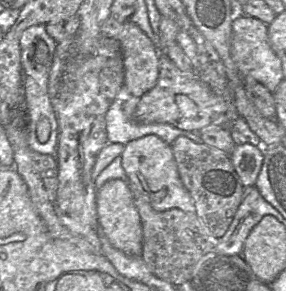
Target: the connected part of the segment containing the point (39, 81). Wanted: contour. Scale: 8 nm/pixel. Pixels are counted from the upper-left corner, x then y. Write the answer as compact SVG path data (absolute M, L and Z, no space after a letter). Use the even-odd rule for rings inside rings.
M34 25L27 29L25 29L20 36L20 50L21 50L21 68L23 73L23 90L24 90L24 98L27 107L27 113L29 118L29 126L28 126L28 143L32 150L41 154L54 155L56 154L57 149L57 139L58 139L58 126L57 119L53 110L53 107L50 102L49 94L48 94L48 80L49 73L51 67L53 65L54 60L54 52L56 49L56 42L48 35L46 32L46 25ZM46 118L49 120L51 132L49 138L46 142L40 142L37 137L38 131L38 122Z

